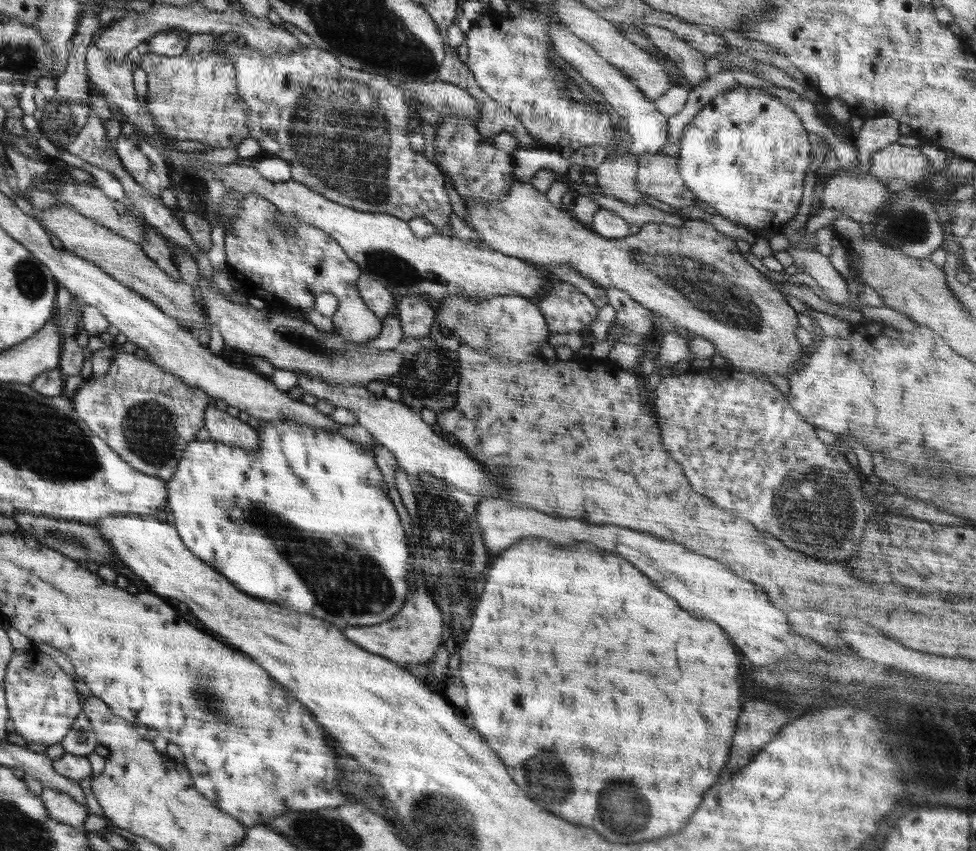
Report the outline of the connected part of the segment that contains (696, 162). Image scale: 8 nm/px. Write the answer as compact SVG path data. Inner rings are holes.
M743 86L716 93L716 96L713 96L685 126L679 143L678 174L683 178L686 188L691 190L699 200L714 207L715 212L728 219L728 221L745 227L748 231L756 234L758 238L764 238L764 235L781 233L781 229L796 216L798 206L802 200L804 176L806 176L806 171L808 166L812 164L814 156L810 155L812 146L808 141L808 132L801 123L801 115L797 115L789 106L781 103L777 97L766 93L762 89Z

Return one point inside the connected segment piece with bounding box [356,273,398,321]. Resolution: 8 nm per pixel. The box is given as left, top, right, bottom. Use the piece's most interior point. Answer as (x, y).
(382, 303)

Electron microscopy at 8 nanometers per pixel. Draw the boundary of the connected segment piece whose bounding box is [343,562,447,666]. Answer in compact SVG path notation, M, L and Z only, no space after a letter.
M415 562L415 578L417 581L414 585L409 586L407 597L403 607L385 623L370 626L346 626L344 634L365 651L372 654L380 655L399 664L400 666L423 664L431 662L436 656L436 651L440 644L445 642L447 633L445 618L434 602L429 590L423 581L423 572L418 562Z

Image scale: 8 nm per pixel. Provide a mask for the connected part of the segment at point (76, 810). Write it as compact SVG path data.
M43 788L41 794L51 819L77 828L85 826L87 810L70 795L52 788Z

